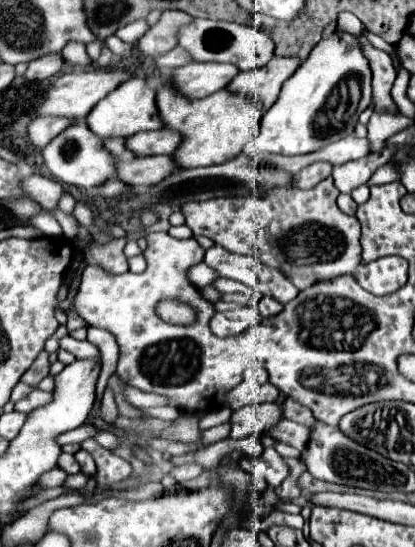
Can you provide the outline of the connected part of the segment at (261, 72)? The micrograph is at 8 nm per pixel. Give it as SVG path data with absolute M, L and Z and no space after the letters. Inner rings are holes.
M271 58L265 66L257 70L239 72L227 86L231 92L243 92L247 96L259 98L265 108L273 106L283 82L299 68L301 58Z

